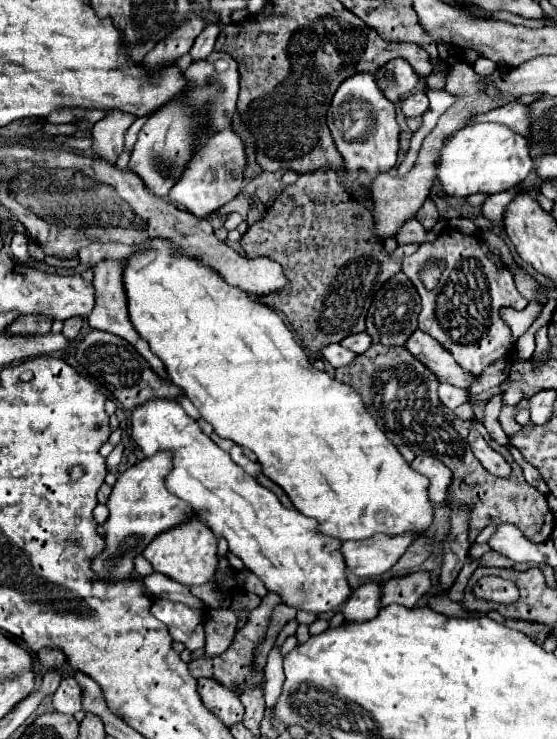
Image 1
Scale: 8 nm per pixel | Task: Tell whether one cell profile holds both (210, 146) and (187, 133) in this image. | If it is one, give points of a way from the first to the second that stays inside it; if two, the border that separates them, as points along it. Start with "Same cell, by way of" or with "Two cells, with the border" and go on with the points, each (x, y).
Two cells, with the border (168, 198), (172, 187), (176, 185), (180, 177), (185, 175), (188, 165), (196, 156), (199, 138), (210, 136), (215, 132), (228, 130), (230, 127)

